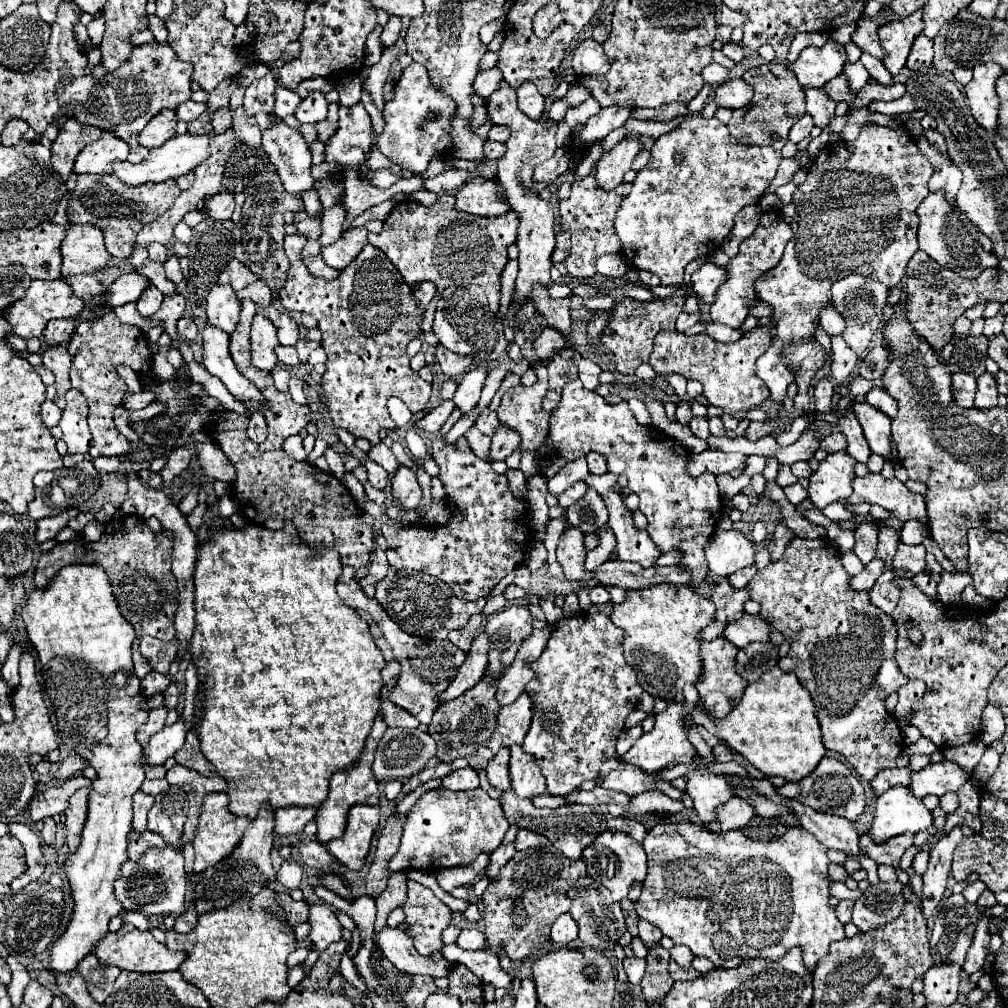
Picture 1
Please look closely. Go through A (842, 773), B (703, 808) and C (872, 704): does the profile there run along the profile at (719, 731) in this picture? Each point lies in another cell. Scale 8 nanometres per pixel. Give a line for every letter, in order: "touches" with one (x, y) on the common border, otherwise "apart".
A: touches (808, 773)
B: apart
C: touches (811, 701)

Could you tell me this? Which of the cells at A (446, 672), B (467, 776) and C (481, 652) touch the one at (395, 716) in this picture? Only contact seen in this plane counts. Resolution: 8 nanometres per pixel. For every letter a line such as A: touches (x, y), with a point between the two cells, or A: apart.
A: touches (402, 708)
B: apart
C: apart

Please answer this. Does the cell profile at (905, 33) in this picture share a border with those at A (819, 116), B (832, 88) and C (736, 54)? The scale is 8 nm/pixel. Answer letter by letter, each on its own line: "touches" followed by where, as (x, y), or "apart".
A: apart
B: apart
C: apart

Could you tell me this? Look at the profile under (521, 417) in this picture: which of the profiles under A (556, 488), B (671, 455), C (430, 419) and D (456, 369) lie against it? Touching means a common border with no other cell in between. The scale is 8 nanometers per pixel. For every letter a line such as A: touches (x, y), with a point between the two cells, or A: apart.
A: apart
B: touches (548, 426)
C: apart
D: apart

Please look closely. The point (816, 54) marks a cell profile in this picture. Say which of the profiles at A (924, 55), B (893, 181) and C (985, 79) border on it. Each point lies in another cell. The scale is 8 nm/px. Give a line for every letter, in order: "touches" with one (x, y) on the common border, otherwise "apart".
A: apart
B: apart
C: apart

